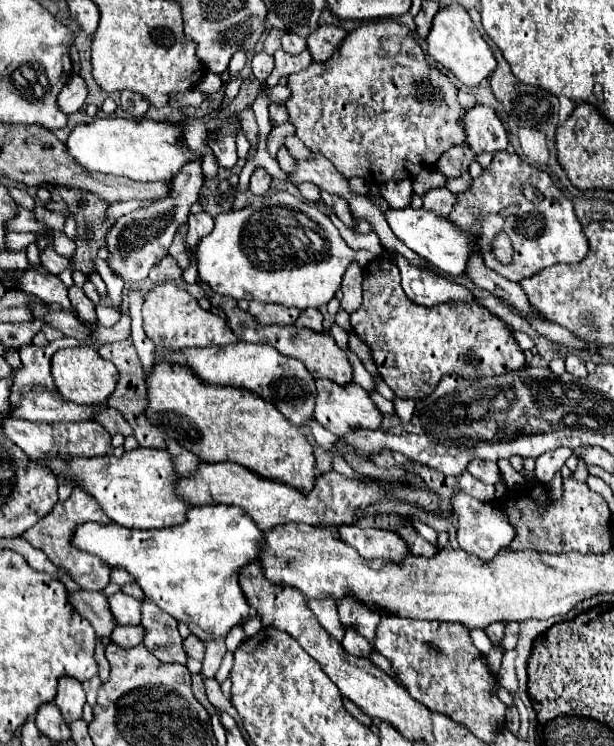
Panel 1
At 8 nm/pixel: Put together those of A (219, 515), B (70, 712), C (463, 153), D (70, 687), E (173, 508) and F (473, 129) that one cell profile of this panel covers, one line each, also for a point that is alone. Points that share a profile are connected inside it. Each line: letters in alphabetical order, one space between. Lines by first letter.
A
B D
C
E
F

